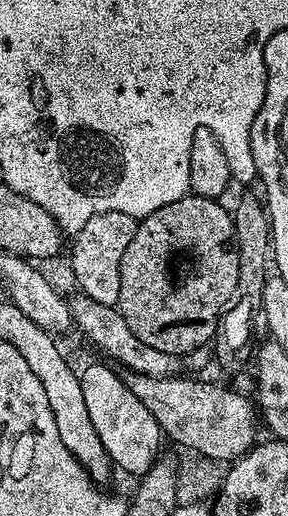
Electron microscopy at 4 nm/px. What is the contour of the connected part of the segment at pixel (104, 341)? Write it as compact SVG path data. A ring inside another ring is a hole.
M81 292L76 293L76 298L72 297L69 303L74 329L76 331L79 329L97 349L104 350L109 357L119 361L126 371L158 378L170 378L180 373L180 359L169 352L149 348L149 344L137 340L136 334L130 330L129 324L125 324L125 316L121 316L118 308L109 304L97 304L97 300L89 300L89 296Z

